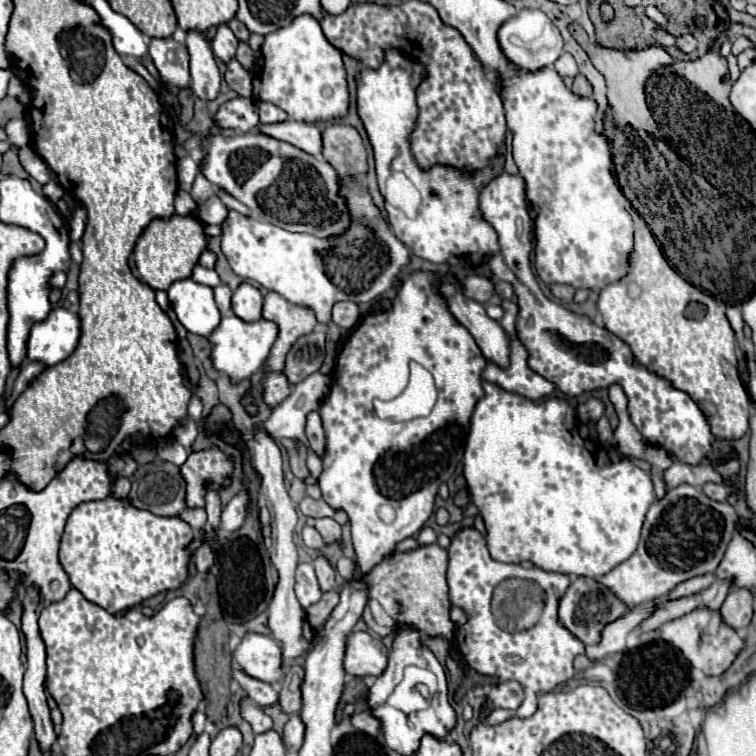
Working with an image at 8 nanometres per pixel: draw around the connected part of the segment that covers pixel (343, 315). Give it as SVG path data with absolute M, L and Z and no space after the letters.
M338 301L338 305L334 305L334 309L332 309L332 321L338 327L350 331L360 321L358 305L352 301Z

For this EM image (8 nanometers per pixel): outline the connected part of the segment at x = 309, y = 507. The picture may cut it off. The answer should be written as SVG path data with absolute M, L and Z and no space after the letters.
M308 495L300 501L300 511L306 517L334 517L334 509L330 509L330 505L326 505L326 501L312 499Z

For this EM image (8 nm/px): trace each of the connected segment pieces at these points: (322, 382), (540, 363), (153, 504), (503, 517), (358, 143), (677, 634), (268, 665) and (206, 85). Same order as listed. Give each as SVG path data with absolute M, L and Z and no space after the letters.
M316 371L294 385L286 401L282 401L282 405L272 411L270 419L264 421L266 433L270 433L274 439L292 437L306 441L306 417L310 411L320 409L320 397L324 401L324 393L330 393L330 383L330 375L322 375L320 371Z
M502 171L490 185L478 195L478 209L482 219L494 227L498 233L500 251L488 259L488 267L496 279L508 281L518 297L518 319L516 333L528 351L528 365L538 375L554 383L564 395L576 397L586 391L608 389L610 385L620 385L628 397L630 421L650 441L672 453L680 463L700 465L708 457L716 437L710 431L710 423L698 403L684 391L674 389L674 385L646 369L630 351L630 347L610 333L606 327L598 327L590 317L576 315L564 305L548 299L532 273L530 267L530 231L532 219L526 205L524 179L520 175L508 175Z
M152 461L146 463L144 467L140 467L134 477L132 477L132 489L130 489L130 503L138 509L146 509L154 515L162 515L162 517L172 517L172 515L180 515L186 523L192 525L194 531L200 531L206 523L206 511L204 509L186 509L184 503L184 493L186 493L186 483L180 477L180 471L174 463L168 461Z
M486 381L482 387L484 397L474 409L464 449L464 477L472 503L486 523L490 555L504 563L530 561L546 571L596 579L626 561L636 551L646 511L654 501L650 475L628 459L614 463L614 467L600 463L598 455L586 449L580 439L576 411L566 399L534 403Z
M332 123L322 133L324 141L324 159L342 175L342 177L358 177L366 175L368 161L366 149L360 133L350 125Z
M696 609L688 615L676 619L674 623L662 625L660 631L662 631L664 641L678 647L682 651L682 655L696 669L704 671L706 675L722 675L732 665L732 661L736 659L740 649L744 647L744 639L740 639L738 633L722 621L718 611L710 611L710 609Z
M248 633L236 649L236 663L250 677L266 683L276 683L284 675L282 649L278 649L278 641L268 635Z
M188 31L186 33L186 47L190 53L190 75L192 75L192 91L204 101L216 99L220 91L222 75L216 67L216 59L202 31Z

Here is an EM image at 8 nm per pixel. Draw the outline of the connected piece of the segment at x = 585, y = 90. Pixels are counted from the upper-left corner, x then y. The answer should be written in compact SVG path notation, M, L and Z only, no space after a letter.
M576 75L574 77L574 87L572 87L572 91L576 93L576 95L580 95L580 97L590 97L592 95L592 85L588 83L588 79L584 77L584 75Z

